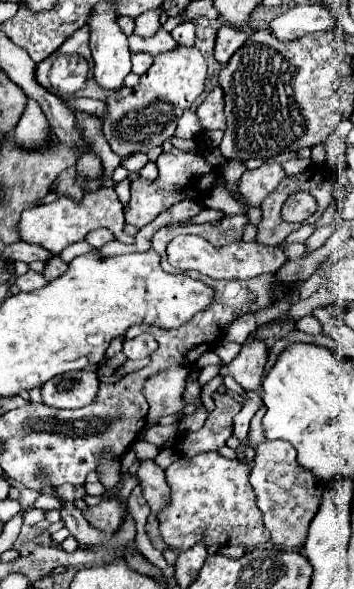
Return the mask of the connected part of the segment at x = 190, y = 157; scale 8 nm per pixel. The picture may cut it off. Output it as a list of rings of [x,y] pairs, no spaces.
[[[173,148],[169,152],[161,152],[157,158],[157,168],[159,168],[159,178],[155,182],[149,182],[145,178],[137,178],[131,182],[131,200],[125,208],[125,222],[133,224],[137,228],[143,228],[145,224],[153,222],[161,212],[169,210],[173,204],[183,202],[183,200],[203,200],[205,196],[211,194],[213,188],[221,186],[227,188],[227,182],[217,176],[217,168],[205,160],[203,154],[197,150],[193,152],[183,152],[179,148]]]

